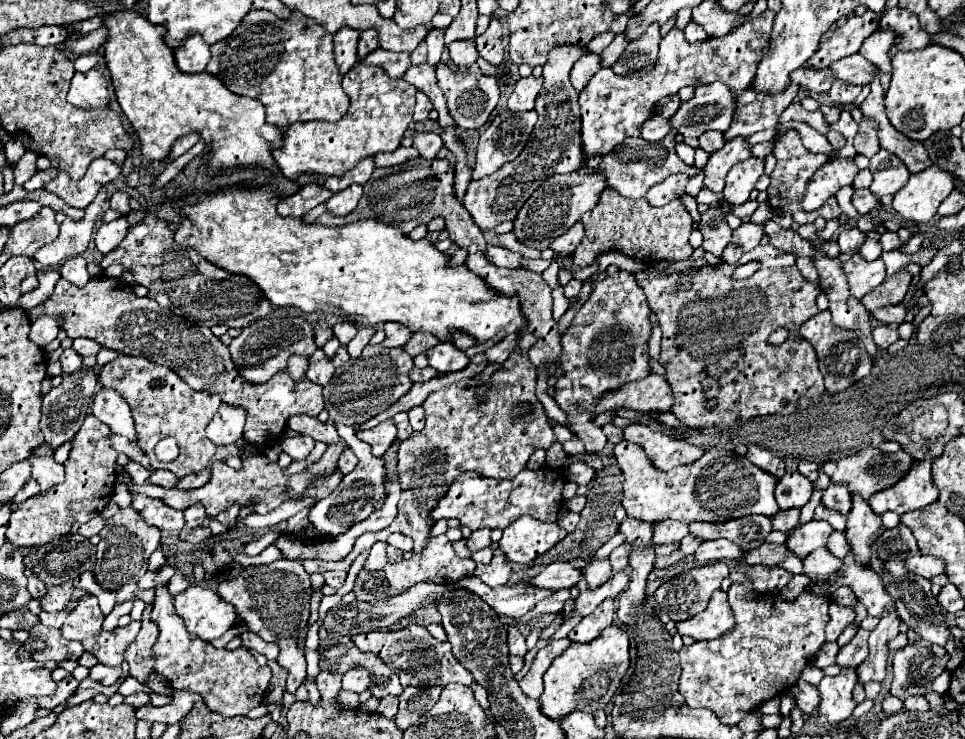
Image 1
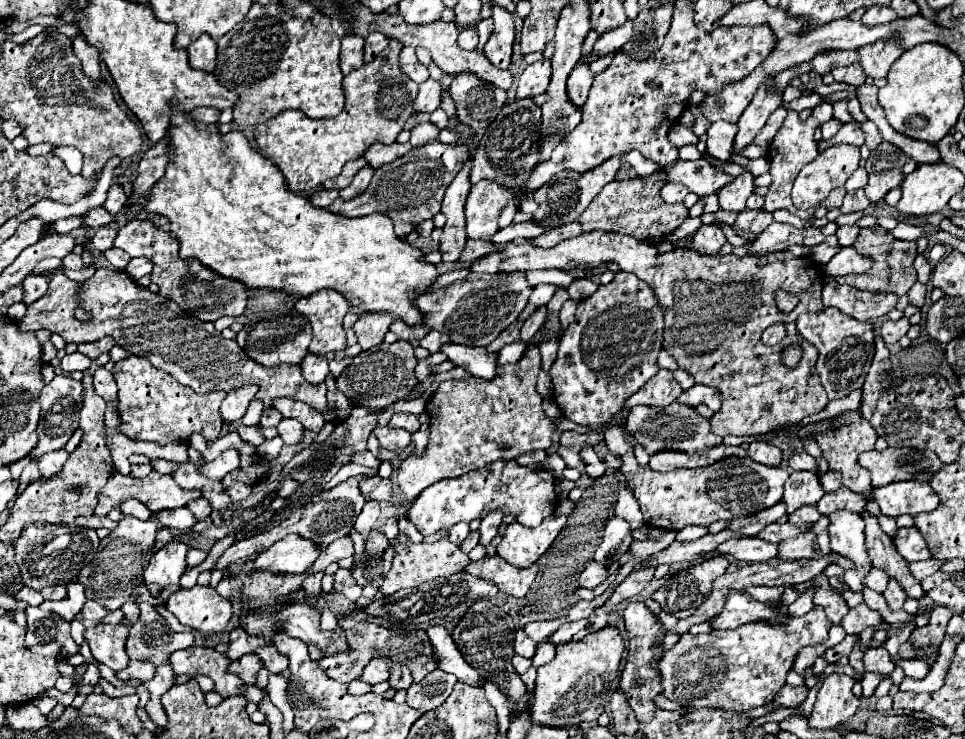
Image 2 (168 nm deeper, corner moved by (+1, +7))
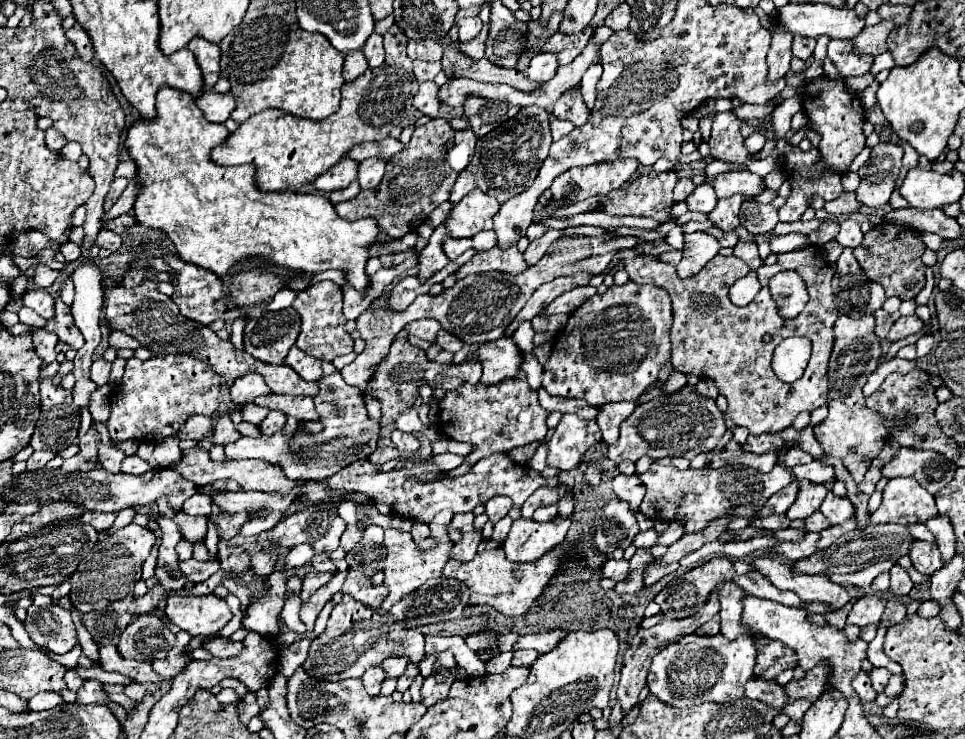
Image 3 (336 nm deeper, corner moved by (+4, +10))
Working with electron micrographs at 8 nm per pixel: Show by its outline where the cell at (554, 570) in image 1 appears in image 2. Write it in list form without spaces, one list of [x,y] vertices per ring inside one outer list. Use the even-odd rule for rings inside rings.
[[[591,561],[591,563],[583,569],[583,573],[579,573],[577,583],[579,583],[579,587],[595,589],[595,587],[597,587],[597,585],[601,585],[605,579],[607,579],[607,569],[605,569],[603,565],[599,565],[599,563]]]

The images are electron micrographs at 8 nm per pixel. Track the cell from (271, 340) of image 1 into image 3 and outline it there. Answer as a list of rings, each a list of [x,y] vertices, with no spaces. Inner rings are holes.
[[[294,308],[264,312],[260,318],[248,320],[244,330],[244,350],[256,360],[284,364],[288,350],[300,334],[300,316]]]

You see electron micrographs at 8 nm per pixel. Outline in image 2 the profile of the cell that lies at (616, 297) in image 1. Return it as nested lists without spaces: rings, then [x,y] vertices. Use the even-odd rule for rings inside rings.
[[[615,273],[609,285],[599,285],[599,289],[591,297],[579,301],[575,321],[561,335],[557,359],[549,369],[555,403],[561,407],[563,415],[577,425],[605,425],[623,407],[623,401],[639,391],[659,371],[657,353],[661,349],[661,343],[663,311],[657,305],[651,287],[633,273]]]

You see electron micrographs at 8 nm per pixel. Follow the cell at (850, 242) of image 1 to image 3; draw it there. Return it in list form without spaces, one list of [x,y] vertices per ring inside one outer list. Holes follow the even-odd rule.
[[[844,220],[840,222],[840,232],[836,236],[836,242],[848,248],[856,248],[862,242],[862,230],[856,220]]]

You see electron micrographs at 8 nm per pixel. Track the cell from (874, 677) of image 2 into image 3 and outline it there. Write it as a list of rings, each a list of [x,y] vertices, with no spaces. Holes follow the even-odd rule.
[[[874,668],[870,672],[870,680],[872,680],[872,686],[876,692],[884,692],[888,680],[890,680],[890,672],[886,668]]]

